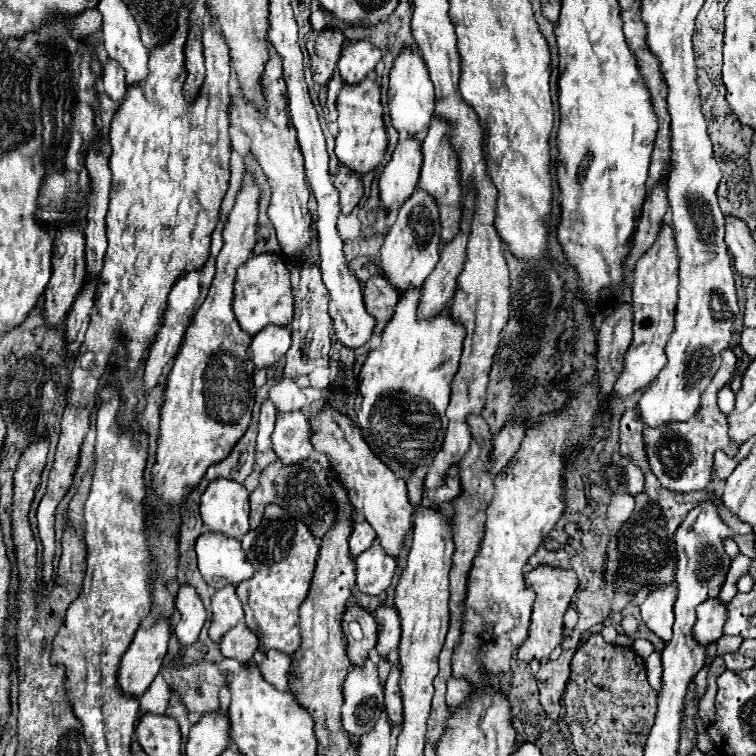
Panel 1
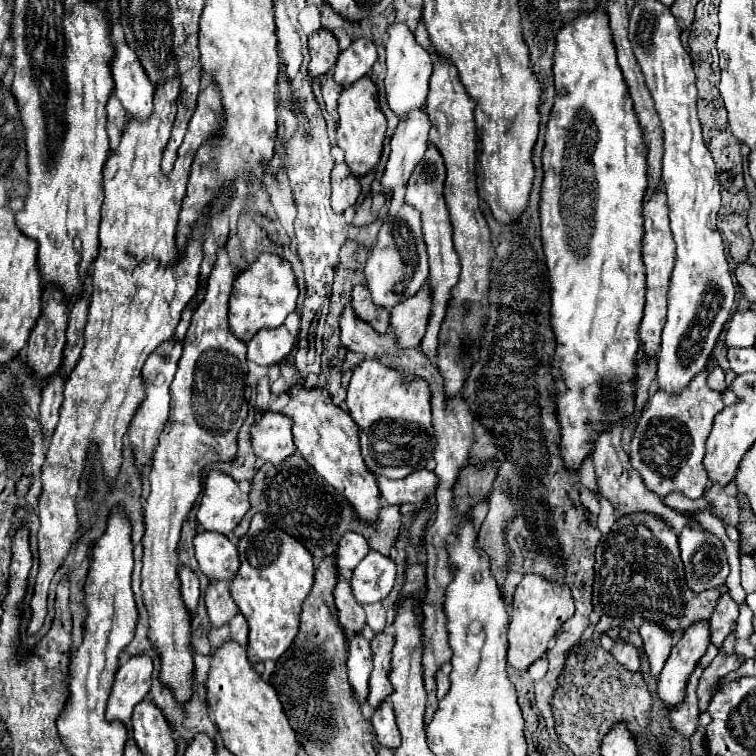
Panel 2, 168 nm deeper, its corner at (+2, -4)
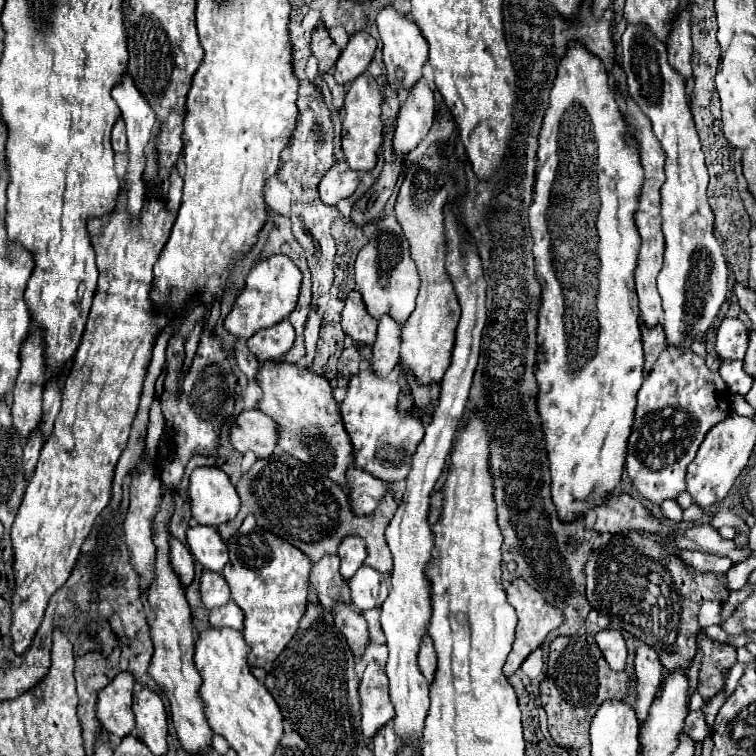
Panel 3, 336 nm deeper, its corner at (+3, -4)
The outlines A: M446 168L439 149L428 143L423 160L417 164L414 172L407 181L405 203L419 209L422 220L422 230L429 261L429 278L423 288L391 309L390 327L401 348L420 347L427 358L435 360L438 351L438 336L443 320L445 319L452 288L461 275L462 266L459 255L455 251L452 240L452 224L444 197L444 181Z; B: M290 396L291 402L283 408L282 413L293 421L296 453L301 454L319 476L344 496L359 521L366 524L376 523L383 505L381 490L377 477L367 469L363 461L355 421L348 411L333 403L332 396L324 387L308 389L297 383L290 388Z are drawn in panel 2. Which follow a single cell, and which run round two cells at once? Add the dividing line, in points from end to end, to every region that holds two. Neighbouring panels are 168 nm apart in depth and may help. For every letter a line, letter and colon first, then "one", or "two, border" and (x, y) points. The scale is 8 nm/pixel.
A: two, border (428, 283), (427, 286), (432, 298), (432, 304), (426, 331), (420, 340), (420, 346)
B: one

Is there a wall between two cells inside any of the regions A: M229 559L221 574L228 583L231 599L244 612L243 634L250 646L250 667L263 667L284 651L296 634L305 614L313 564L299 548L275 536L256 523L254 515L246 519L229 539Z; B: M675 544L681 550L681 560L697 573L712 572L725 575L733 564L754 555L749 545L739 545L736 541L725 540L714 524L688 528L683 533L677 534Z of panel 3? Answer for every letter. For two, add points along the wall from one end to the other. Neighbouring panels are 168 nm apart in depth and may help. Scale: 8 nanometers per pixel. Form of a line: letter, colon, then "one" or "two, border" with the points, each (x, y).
A: one
B: two, border (681, 551), (683, 549), (691, 549), (726, 556), (734, 563)

